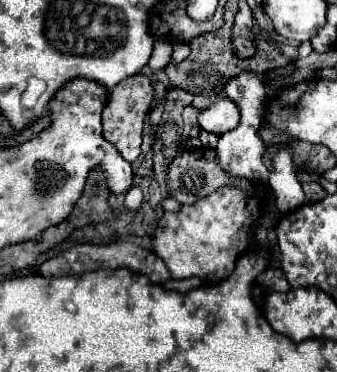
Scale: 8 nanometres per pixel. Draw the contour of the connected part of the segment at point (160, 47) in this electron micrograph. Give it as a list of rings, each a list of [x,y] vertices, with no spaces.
[[[155,41],[153,55],[149,59],[149,69],[153,69],[153,71],[165,69],[171,61],[171,53],[173,53],[173,45],[169,41]]]

